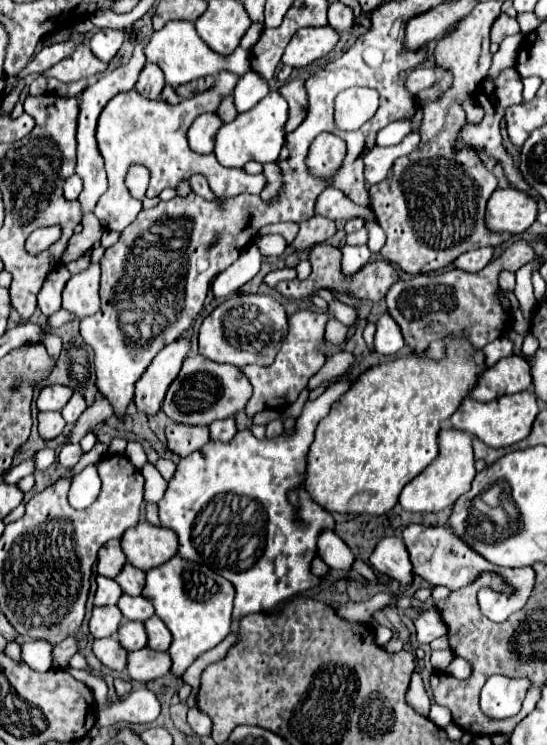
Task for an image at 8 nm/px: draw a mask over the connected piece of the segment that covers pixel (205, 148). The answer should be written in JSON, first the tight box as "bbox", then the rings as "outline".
{"bbox":[188,113,222,153],"outline":[[[204,113],[196,117],[192,127],[188,129],[188,143],[192,151],[196,153],[212,153],[214,151],[214,141],[216,141],[216,131],[222,127],[222,119],[218,113]]]}

